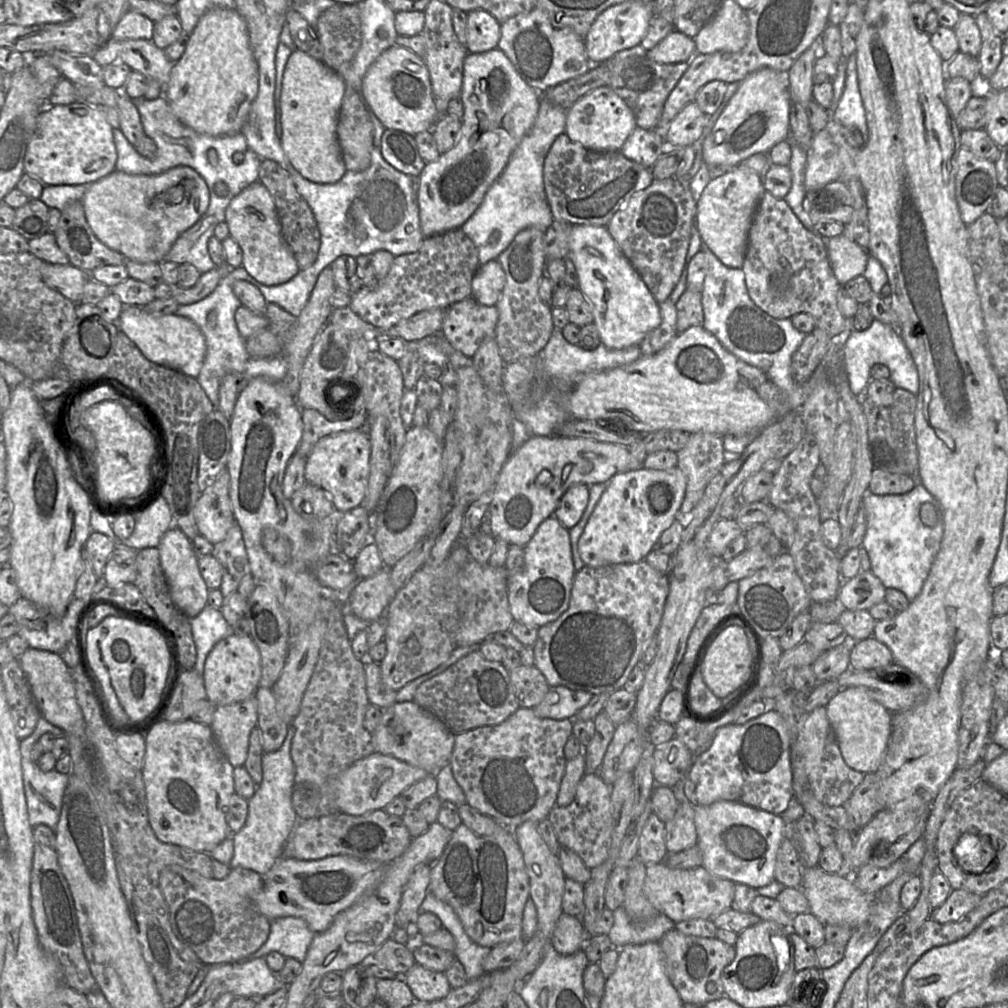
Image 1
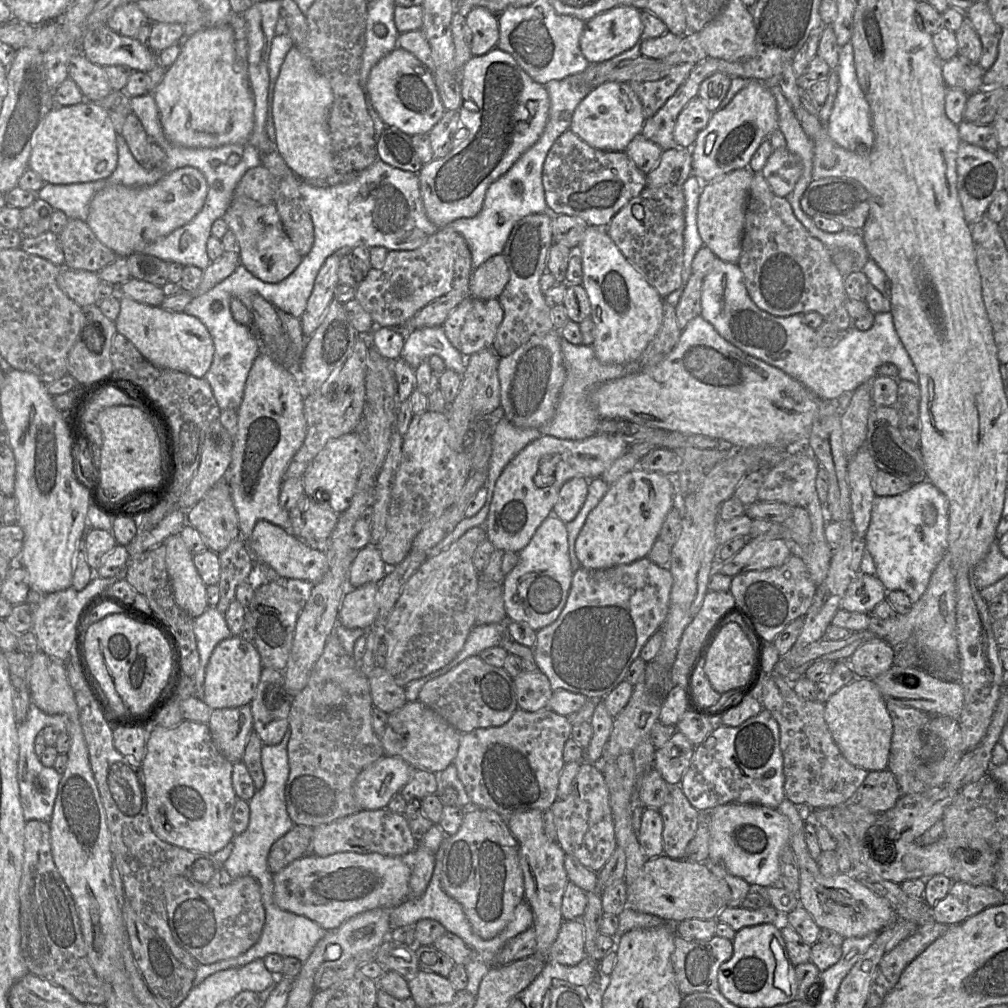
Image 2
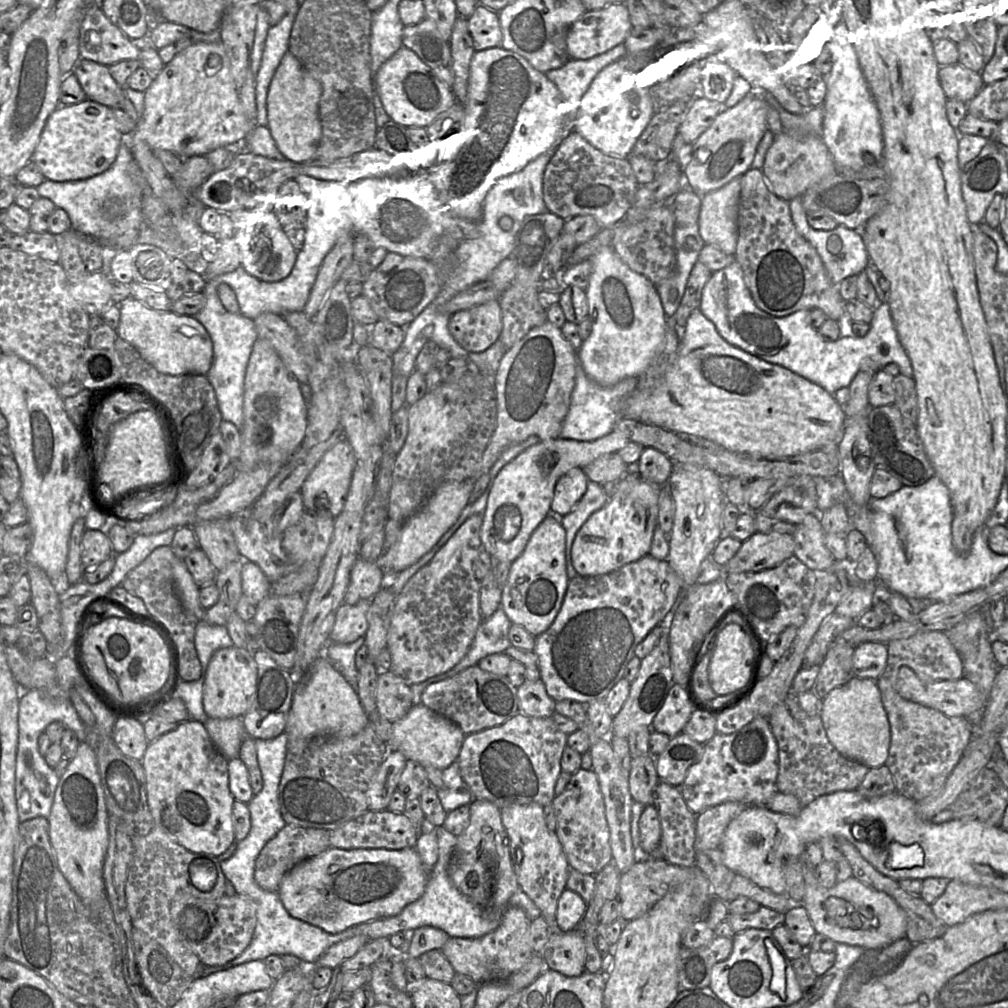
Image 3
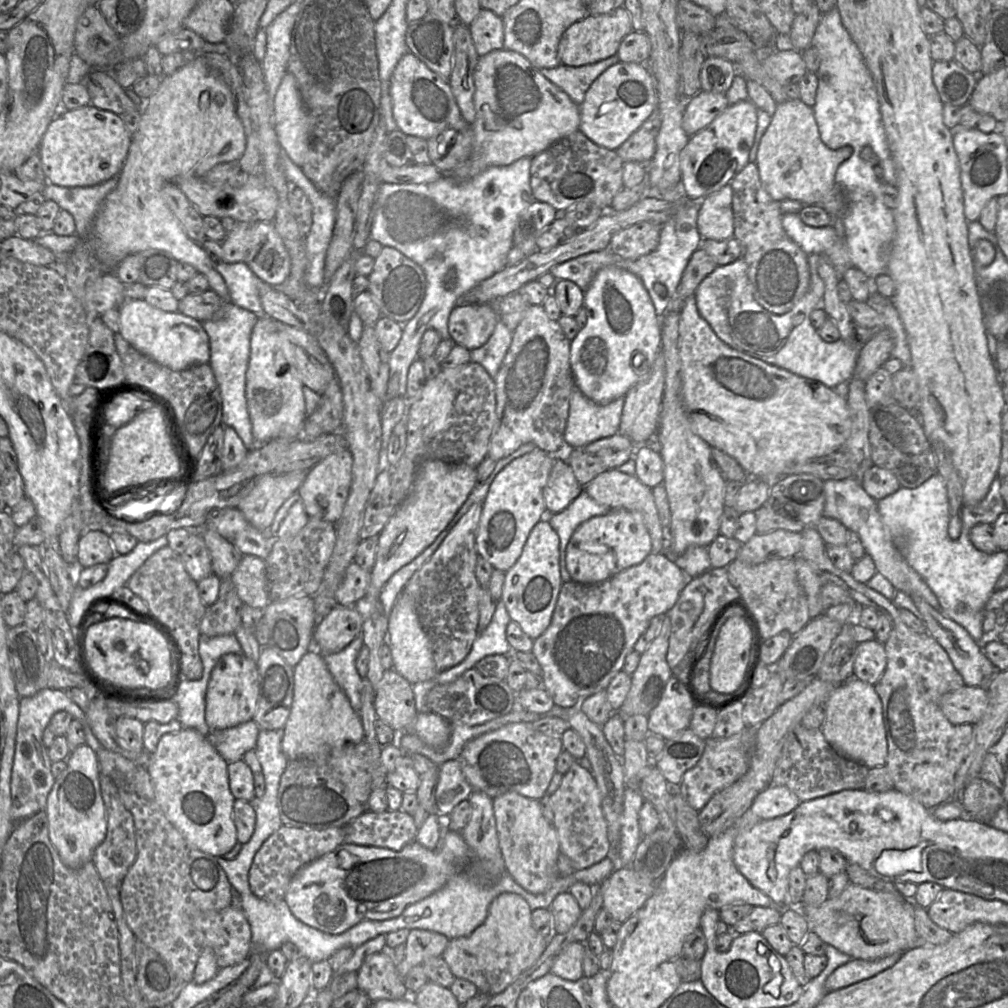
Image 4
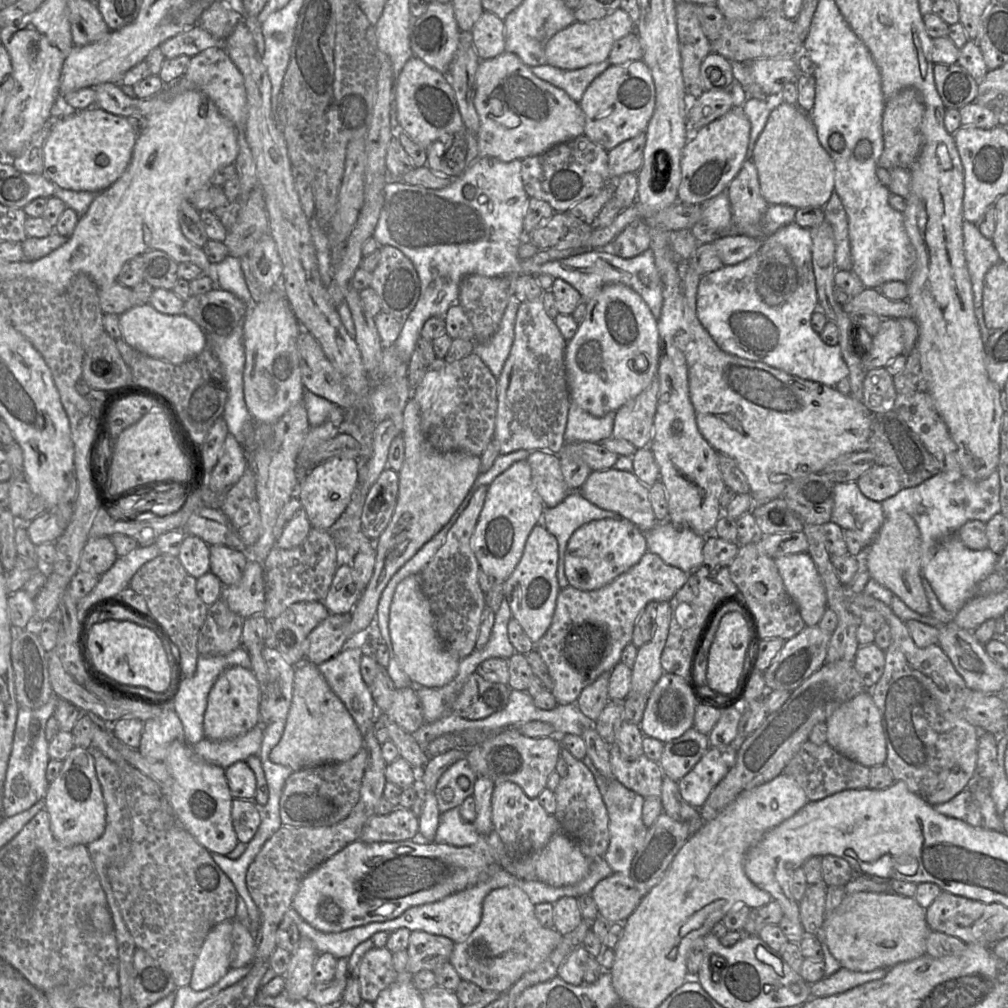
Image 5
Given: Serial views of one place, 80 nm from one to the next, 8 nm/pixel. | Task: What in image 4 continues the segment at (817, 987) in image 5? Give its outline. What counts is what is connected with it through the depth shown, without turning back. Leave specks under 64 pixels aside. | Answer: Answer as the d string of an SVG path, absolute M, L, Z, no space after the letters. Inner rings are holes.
M896 952L875 960L852 959L829 975L825 981L825 989L831 992L871 978L892 967L903 953Z

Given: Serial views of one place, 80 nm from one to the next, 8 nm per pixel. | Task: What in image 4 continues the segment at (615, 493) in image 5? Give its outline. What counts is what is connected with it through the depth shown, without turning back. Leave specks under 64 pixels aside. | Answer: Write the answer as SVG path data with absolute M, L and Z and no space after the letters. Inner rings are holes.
M608 469L593 480L583 486L588 495L601 505L606 505L611 509L624 508L638 512L648 529L653 553L662 553L667 549L668 536L666 529L663 528L655 500L652 493L652 488L641 482L635 475L629 475L619 471L618 469Z

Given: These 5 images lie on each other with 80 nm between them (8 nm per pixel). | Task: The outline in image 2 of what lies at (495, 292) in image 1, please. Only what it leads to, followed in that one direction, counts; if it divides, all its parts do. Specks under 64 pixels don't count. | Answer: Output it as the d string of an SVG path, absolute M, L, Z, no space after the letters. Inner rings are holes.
M498 254L473 270L469 290L472 297L480 300L498 299L509 281L505 258Z

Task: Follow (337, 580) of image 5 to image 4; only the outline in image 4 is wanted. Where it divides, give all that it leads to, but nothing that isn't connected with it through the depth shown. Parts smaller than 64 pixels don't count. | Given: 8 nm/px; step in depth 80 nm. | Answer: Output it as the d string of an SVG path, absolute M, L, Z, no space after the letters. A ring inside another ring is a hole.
M352 562L345 571L345 576L336 591L337 605L353 606L366 596L371 580L371 571Z

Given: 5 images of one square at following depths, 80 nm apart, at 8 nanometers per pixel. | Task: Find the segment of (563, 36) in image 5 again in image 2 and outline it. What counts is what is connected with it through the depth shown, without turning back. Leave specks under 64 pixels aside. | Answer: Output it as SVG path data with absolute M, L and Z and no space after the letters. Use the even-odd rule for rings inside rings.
M617 6L585 22L580 37L580 49L591 65L599 64L632 49L640 43L642 32L640 10L632 6Z

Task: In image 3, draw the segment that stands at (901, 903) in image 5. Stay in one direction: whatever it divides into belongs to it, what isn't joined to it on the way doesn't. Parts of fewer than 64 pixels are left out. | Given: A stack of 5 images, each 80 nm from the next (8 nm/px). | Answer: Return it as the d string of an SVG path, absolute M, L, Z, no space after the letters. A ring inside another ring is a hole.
M804 852L799 856L805 882L801 905L817 933L836 943L860 946L865 950L880 950L906 936L907 917L896 901L884 892L874 890L849 877L833 887L823 887L815 875L815 866Z

